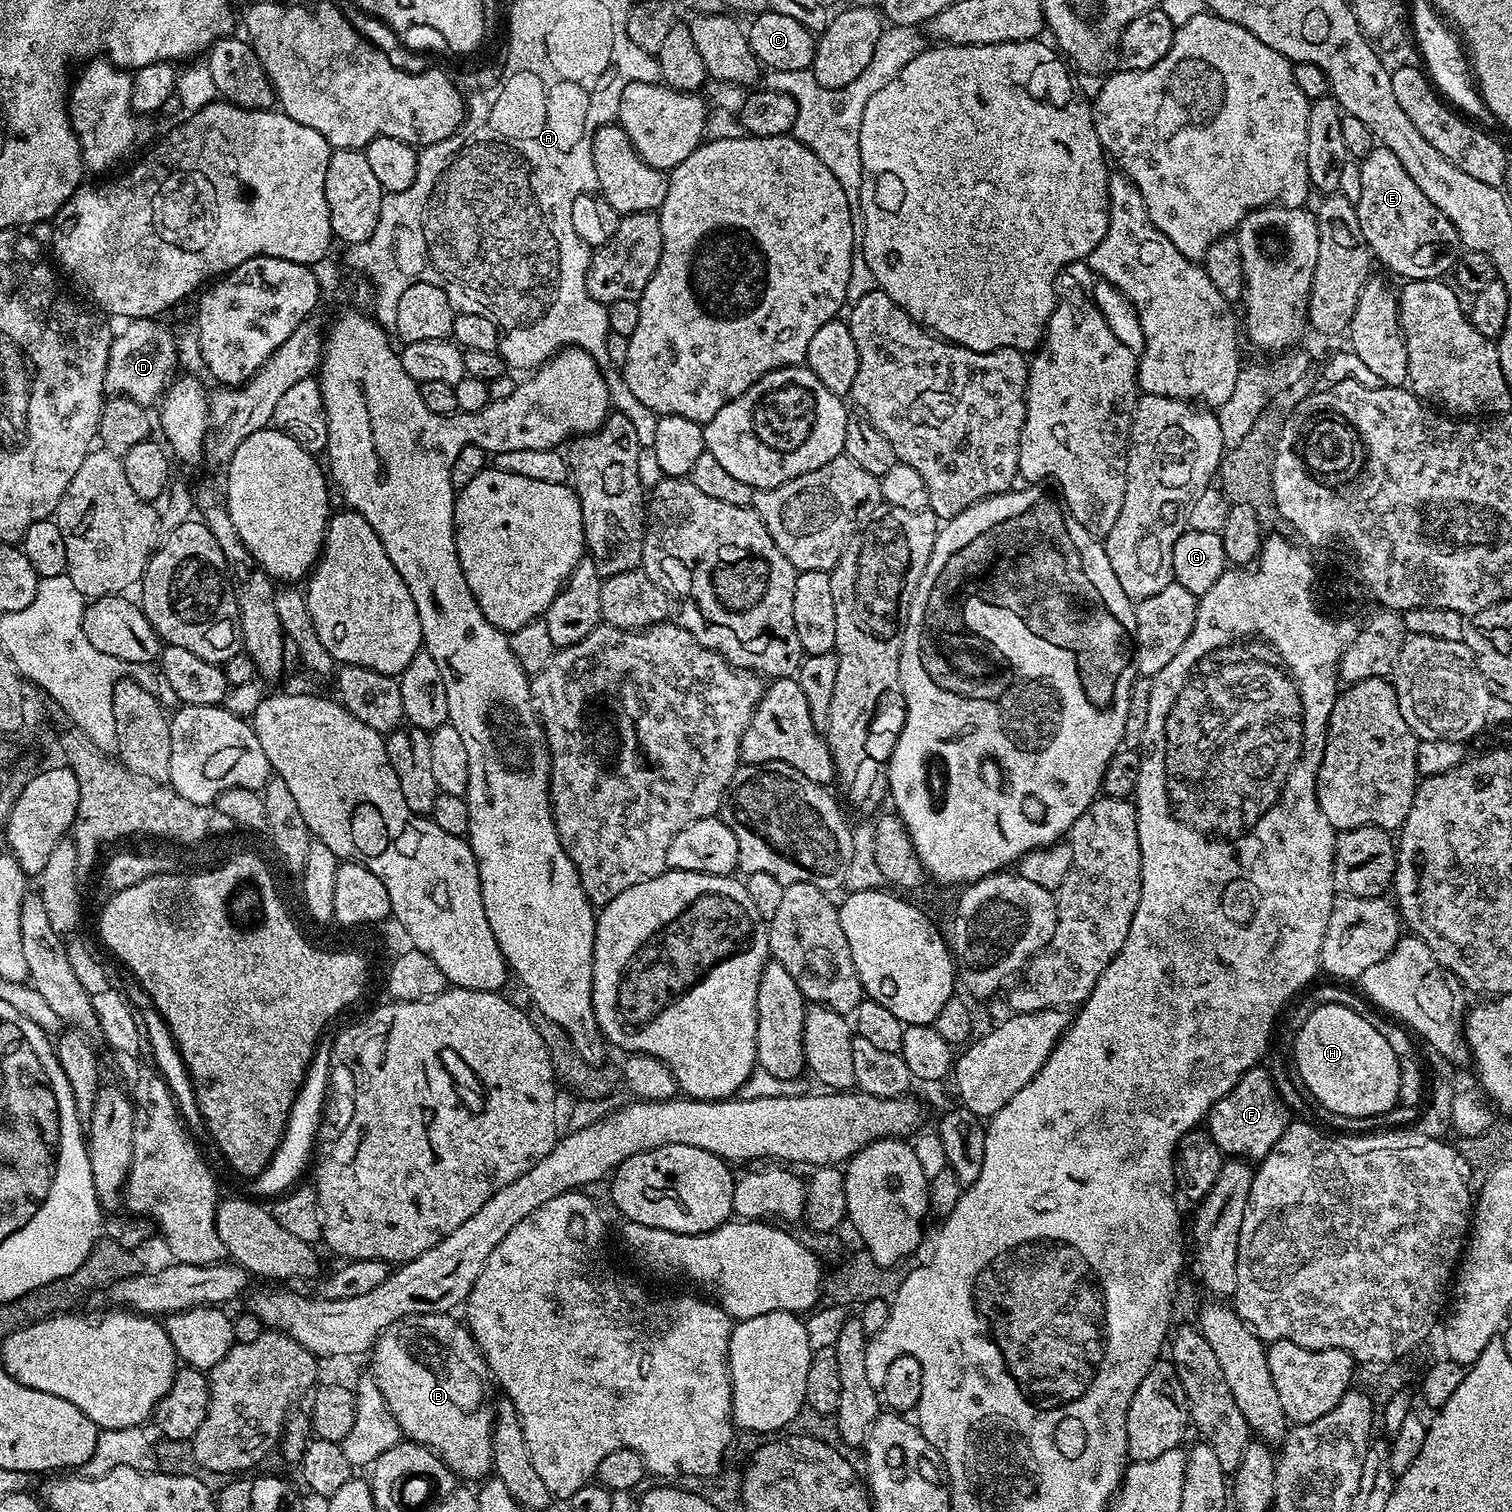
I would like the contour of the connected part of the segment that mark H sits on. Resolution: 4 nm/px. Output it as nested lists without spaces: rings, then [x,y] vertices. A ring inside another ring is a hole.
[[[1317,1004],[1311,1010],[1313,1012],[1301,1022],[1296,1032],[1291,1056],[1294,1071],[1304,1083],[1307,1095],[1336,1116],[1380,1116],[1397,1107],[1400,1098],[1398,1058],[1394,1058],[1390,1042],[1378,1034],[1375,1023],[1371,1019],[1368,1021],[1364,1012],[1355,1012],[1344,1004]]]

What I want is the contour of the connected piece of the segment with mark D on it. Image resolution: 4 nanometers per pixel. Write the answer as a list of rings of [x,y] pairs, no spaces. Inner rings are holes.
[[[156,318],[133,320],[125,323],[124,332],[114,336],[110,346],[110,354],[108,355],[108,365],[106,366],[105,393],[123,394],[130,397],[134,402],[145,406],[152,406],[152,403],[155,405],[167,393],[169,384],[172,383],[177,375],[176,363],[179,362],[180,356],[176,353],[176,340],[172,337],[171,330],[166,325],[159,324],[160,322]]]

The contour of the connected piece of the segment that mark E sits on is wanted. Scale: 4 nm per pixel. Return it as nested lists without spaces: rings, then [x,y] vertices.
[[[1373,147],[1372,153],[1363,157],[1359,165],[1362,194],[1354,203],[1358,226],[1362,226],[1369,252],[1390,271],[1405,276],[1403,279],[1408,282],[1447,277],[1458,259],[1458,237],[1450,218],[1422,194],[1414,178],[1402,170],[1402,162],[1390,150]]]

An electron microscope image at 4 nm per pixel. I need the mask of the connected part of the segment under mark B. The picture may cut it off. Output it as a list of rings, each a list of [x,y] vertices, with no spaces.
[[[446,1312],[403,1316],[382,1330],[370,1349],[370,1376],[409,1441],[431,1448],[457,1477],[479,1481],[494,1468],[494,1408],[484,1381],[490,1373],[476,1339],[454,1317]]]

